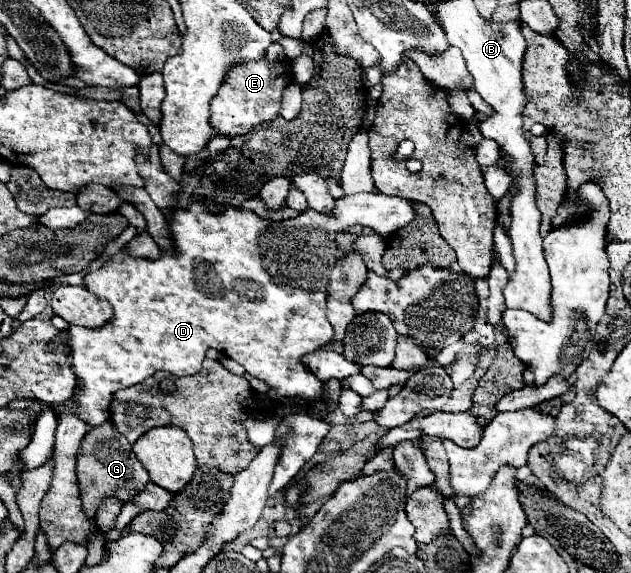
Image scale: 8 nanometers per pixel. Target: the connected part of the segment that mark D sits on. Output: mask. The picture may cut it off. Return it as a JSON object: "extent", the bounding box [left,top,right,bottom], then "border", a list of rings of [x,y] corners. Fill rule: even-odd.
{"extent":[71,194,415,424],"border":[[[353,194],[335,200],[333,214],[323,214],[307,208],[289,220],[269,220],[257,216],[253,210],[227,208],[223,214],[211,214],[205,202],[197,200],[189,206],[177,206],[167,216],[167,230],[173,240],[173,252],[161,250],[157,260],[131,256],[127,246],[121,246],[109,256],[103,266],[89,272],[83,284],[99,300],[105,300],[113,308],[113,318],[99,328],[71,328],[73,338],[73,372],[79,378],[81,390],[73,396],[79,404],[79,414],[87,424],[103,424],[109,420],[109,402],[113,392],[139,384],[157,370],[171,372],[173,376],[191,376],[201,368],[205,352],[209,348],[239,362],[251,376],[271,386],[269,394],[257,394],[263,410],[269,402],[279,398],[321,398],[321,380],[301,360],[303,356],[321,350],[333,340],[333,326],[327,320],[327,286],[329,274],[339,260],[337,234],[361,224],[373,226],[381,236],[397,232],[415,218],[413,202],[399,196],[385,194]]]}

